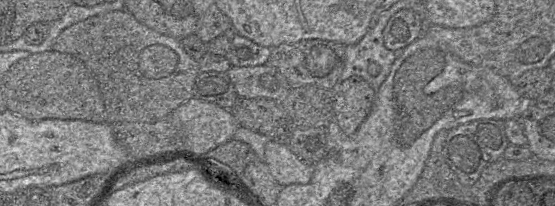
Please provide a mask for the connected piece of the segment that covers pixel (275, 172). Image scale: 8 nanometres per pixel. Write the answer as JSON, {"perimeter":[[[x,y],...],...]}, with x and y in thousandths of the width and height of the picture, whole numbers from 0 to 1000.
{"perimeter":[[[486,680],[479,704],[476,786],[506,908],[523,893],[553,893],[566,840],[564,801],[546,786],[519,709],[494,680]]]}

